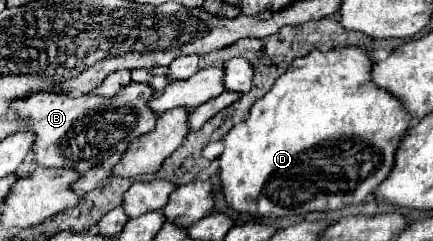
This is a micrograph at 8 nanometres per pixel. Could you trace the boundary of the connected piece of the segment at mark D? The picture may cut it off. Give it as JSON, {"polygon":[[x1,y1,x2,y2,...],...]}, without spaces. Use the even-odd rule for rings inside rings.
{"polygon":[[343,47,343,49,325,51,325,53,315,49,305,57,293,59,291,67,275,81,271,91,263,95,259,101,255,101,255,105,249,111,249,117,243,123,235,125,223,137,225,151,221,153,219,163,221,163,221,183,223,183,223,193,225,193,227,203,239,213,251,213,259,217,283,217,283,215,303,215,309,211,333,211,333,209,343,209,347,205,367,201,375,193,377,185,381,185,381,181,385,181,387,175,391,173,393,163,395,163,395,153,413,121,413,115,407,109,403,109,401,101,393,93,377,87,371,81,371,69,373,69,371,53,361,47]]}

